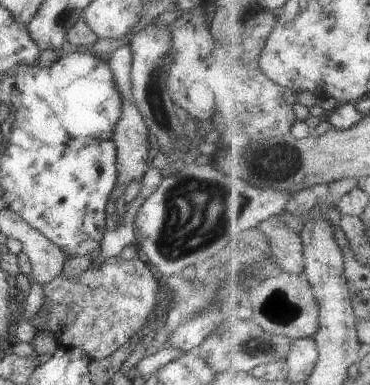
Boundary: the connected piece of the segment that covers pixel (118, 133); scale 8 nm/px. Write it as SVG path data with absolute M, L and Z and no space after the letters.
M121 96L121 113L113 128L113 141L116 149L116 184L128 186L130 182L140 180L141 176L146 172L146 169L149 167L146 165L149 150L147 134L147 126L139 110L129 100Z

